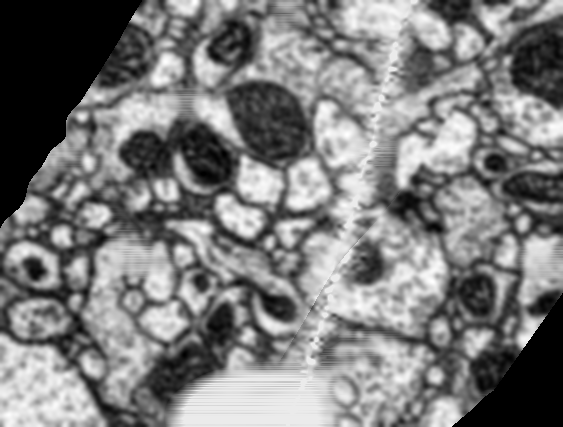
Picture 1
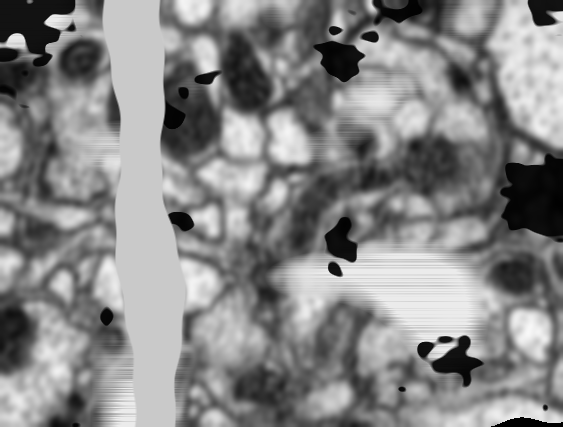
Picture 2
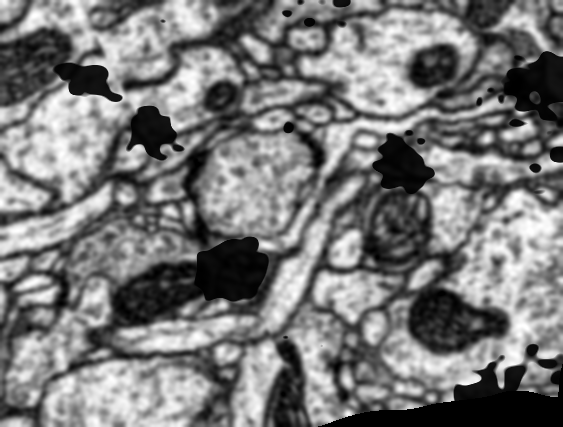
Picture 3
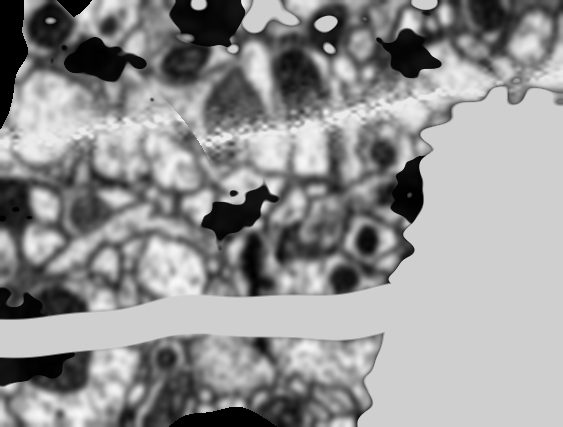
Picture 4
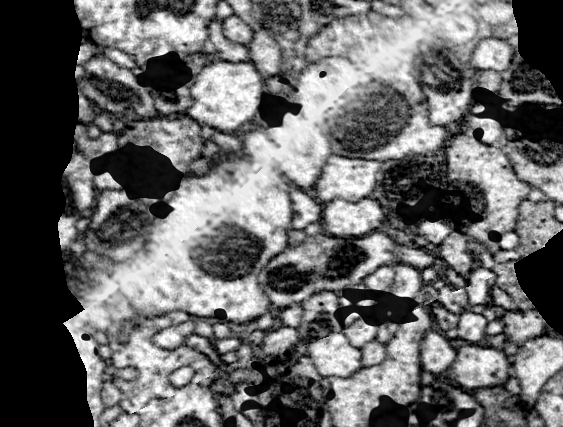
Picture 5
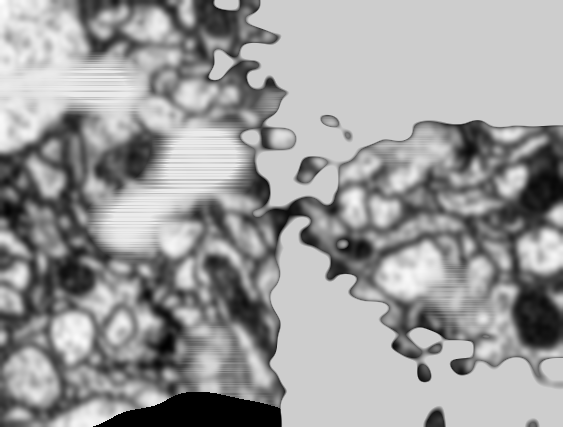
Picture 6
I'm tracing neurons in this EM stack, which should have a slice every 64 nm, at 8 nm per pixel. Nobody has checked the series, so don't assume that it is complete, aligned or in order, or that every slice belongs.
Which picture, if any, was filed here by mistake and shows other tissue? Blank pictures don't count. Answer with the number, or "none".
3

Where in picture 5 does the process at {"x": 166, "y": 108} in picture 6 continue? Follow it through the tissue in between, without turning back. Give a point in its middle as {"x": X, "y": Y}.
{"x": 332, "y": 356}

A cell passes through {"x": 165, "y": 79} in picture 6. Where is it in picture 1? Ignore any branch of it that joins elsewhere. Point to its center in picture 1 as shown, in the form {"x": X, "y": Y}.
{"x": 135, "y": 300}

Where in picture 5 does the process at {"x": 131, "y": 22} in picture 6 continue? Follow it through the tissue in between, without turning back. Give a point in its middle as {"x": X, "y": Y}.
{"x": 354, "y": 401}

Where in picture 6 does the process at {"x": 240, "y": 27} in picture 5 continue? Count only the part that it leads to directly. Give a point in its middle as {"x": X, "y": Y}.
{"x": 480, "y": 271}

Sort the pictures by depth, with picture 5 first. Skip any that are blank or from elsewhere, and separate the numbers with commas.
5, 1, 4, 2, 6

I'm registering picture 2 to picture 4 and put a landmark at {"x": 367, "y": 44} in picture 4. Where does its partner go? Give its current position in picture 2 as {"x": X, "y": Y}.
{"x": 302, "y": 44}

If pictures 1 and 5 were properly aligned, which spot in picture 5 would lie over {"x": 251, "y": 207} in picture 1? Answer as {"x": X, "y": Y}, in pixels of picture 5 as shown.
{"x": 347, "y": 204}

